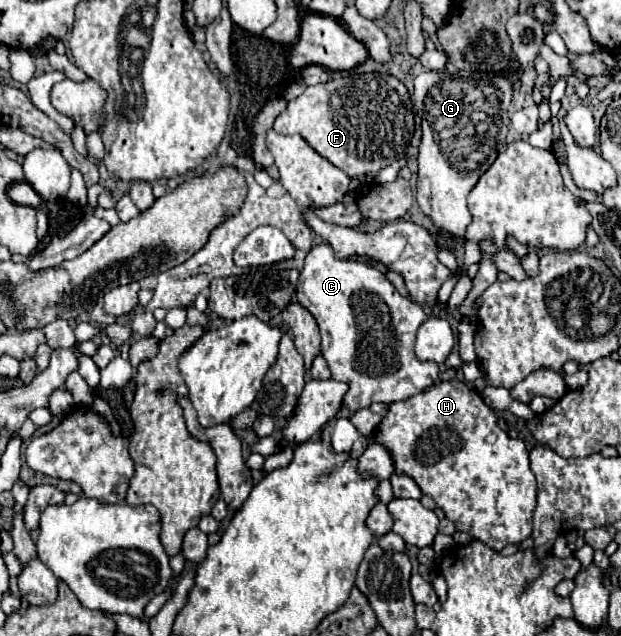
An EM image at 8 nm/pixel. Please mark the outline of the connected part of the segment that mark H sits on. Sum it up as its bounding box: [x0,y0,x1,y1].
[372,381,536,553]

